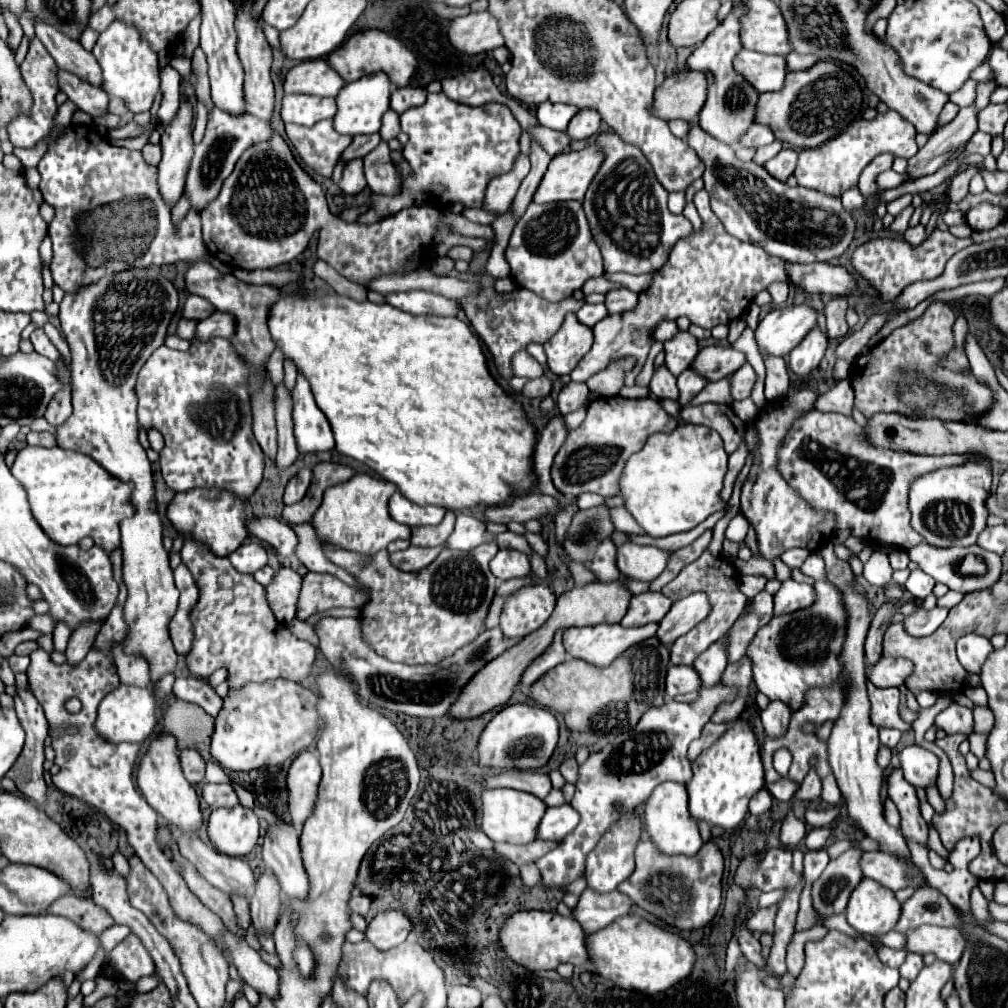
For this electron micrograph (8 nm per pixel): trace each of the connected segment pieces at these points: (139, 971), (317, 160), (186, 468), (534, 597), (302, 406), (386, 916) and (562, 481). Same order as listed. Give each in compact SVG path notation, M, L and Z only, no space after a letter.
M129 934L119 946L115 946L107 954L105 964L113 966L129 982L137 982L139 978L155 972L155 962L149 956L149 950L135 934Z
M321 120L311 128L285 124L285 132L303 164L325 178L331 178L331 168L335 168L343 150L353 142L353 136L337 134L331 120Z
M191 340L191 348L187 352L169 350L167 346L157 348L141 368L135 392L139 398L139 422L143 426L157 428L165 438L165 446L159 452L159 466L169 488L173 488L175 492L185 492L197 486L219 486L235 492L243 500L247 500L255 492L263 478L265 456L257 446L257 440L251 438L251 402L249 392L245 390L245 366L241 366L241 362L233 358L233 350L229 350L229 340Z
M545 584L517 590L505 600L501 632L505 638L523 638L541 628L555 608L555 594Z
M297 378L297 386L293 390L293 424L297 448L301 454L329 452L335 448L331 426L315 404L305 378Z
M385 910L379 912L367 926L365 938L379 950L389 950L401 942L405 942L411 932L411 922L403 912Z
M621 396L595 398L587 406L585 422L577 430L569 432L555 456L551 468L553 484L567 498L577 498L583 492L593 492L603 498L617 496L617 480L627 458L641 450L651 434L669 432L675 426L677 422L673 422L661 408L659 400L651 396L645 400L627 400Z

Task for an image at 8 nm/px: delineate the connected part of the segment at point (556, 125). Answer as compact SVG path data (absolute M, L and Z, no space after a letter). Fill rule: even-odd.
M543 102L539 108L537 108L537 120L539 120L539 126L547 126L551 130L557 130L557 132L563 132L567 130L567 124L569 120L577 114L577 108L575 106L565 106L565 104L551 104L551 102Z

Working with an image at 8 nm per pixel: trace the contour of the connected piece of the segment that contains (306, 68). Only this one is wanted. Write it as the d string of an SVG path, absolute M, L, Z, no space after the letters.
M325 58L299 62L285 78L287 94L315 94L315 96L337 96L345 80L329 66Z

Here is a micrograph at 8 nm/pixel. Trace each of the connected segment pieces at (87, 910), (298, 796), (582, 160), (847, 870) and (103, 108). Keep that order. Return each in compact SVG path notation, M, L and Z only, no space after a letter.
M73 892L67 894L65 898L61 898L61 902L55 902L53 910L47 910L47 912L65 916L65 918L77 922L79 926L85 926L85 930L93 930L95 934L101 934L103 930L107 930L115 924L115 920L111 918L109 912L101 910L89 898L83 898Z
M303 750L291 764L287 774L289 810L293 826L301 826L313 814L313 800L317 800L317 786L321 780L319 756L315 750Z
M595 142L587 144L583 150L557 154L533 196L533 202L557 202L557 200L583 200L589 184L597 176L605 154L597 150Z
M849 848L839 858L831 860L813 882L811 900L819 918L829 918L845 910L853 886L863 878L861 870L857 870L857 858L861 858L861 850Z
M61 68L57 70L57 84L59 84L59 90L65 92L71 102L77 104L79 110L91 114L93 118L103 116L107 112L109 96L99 86L93 86Z

